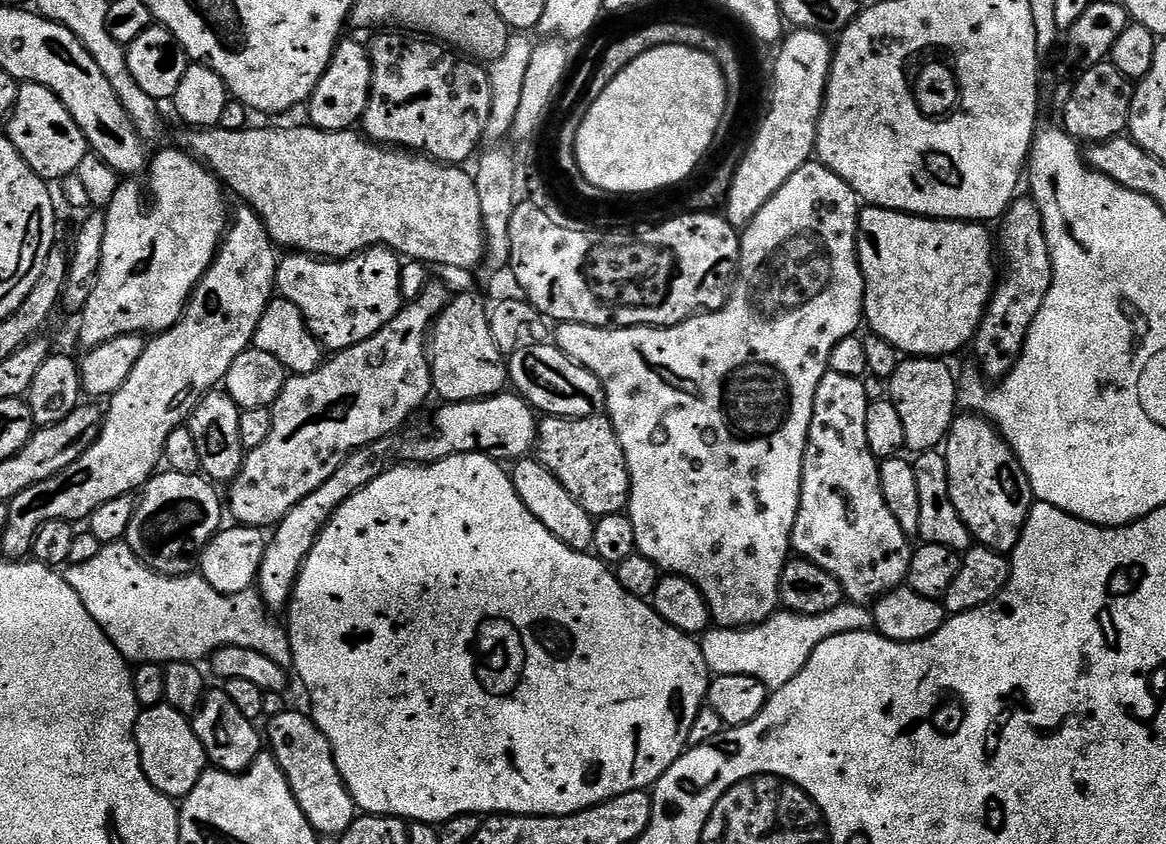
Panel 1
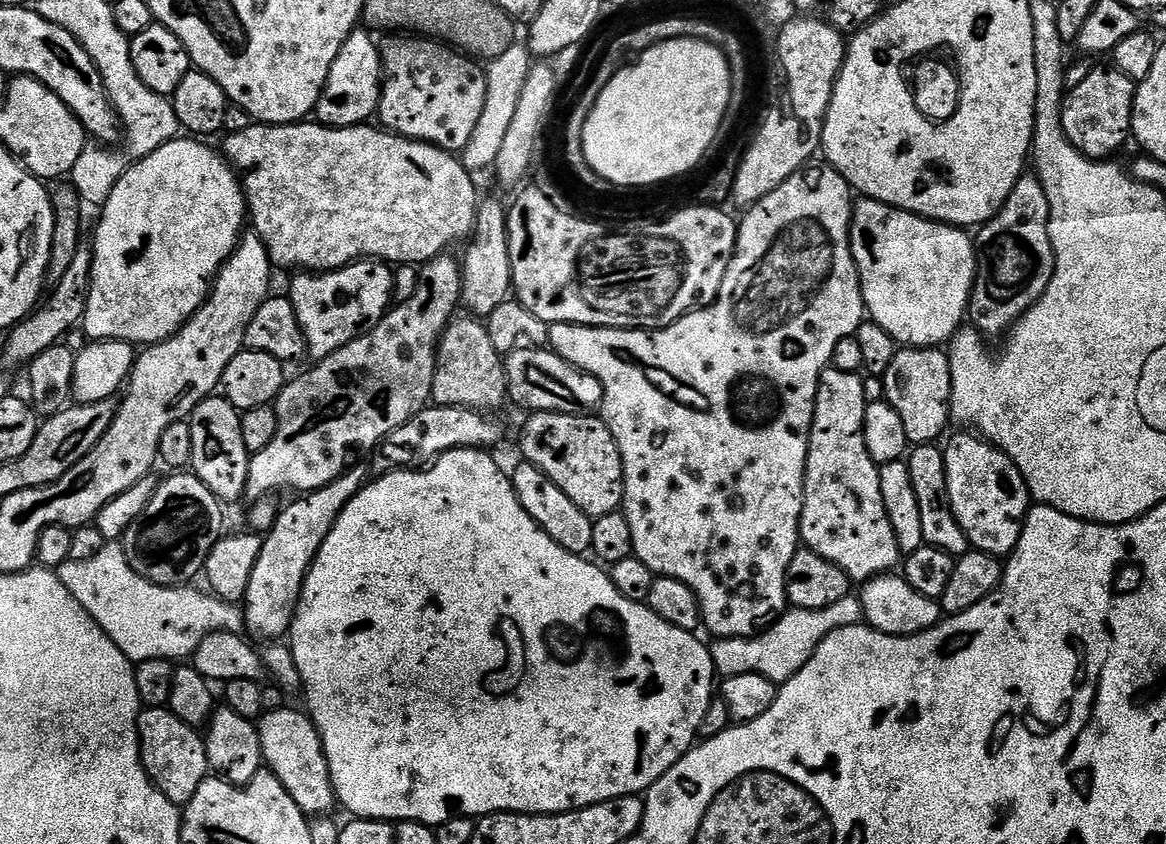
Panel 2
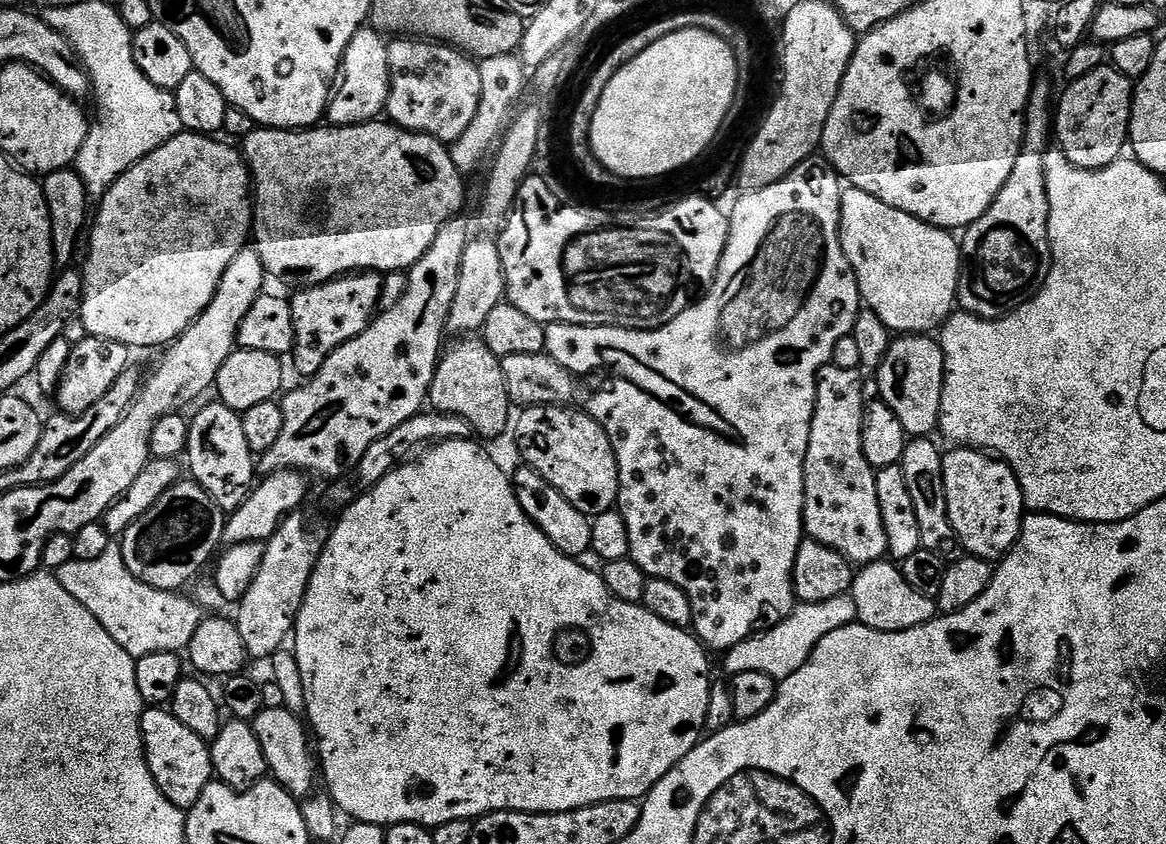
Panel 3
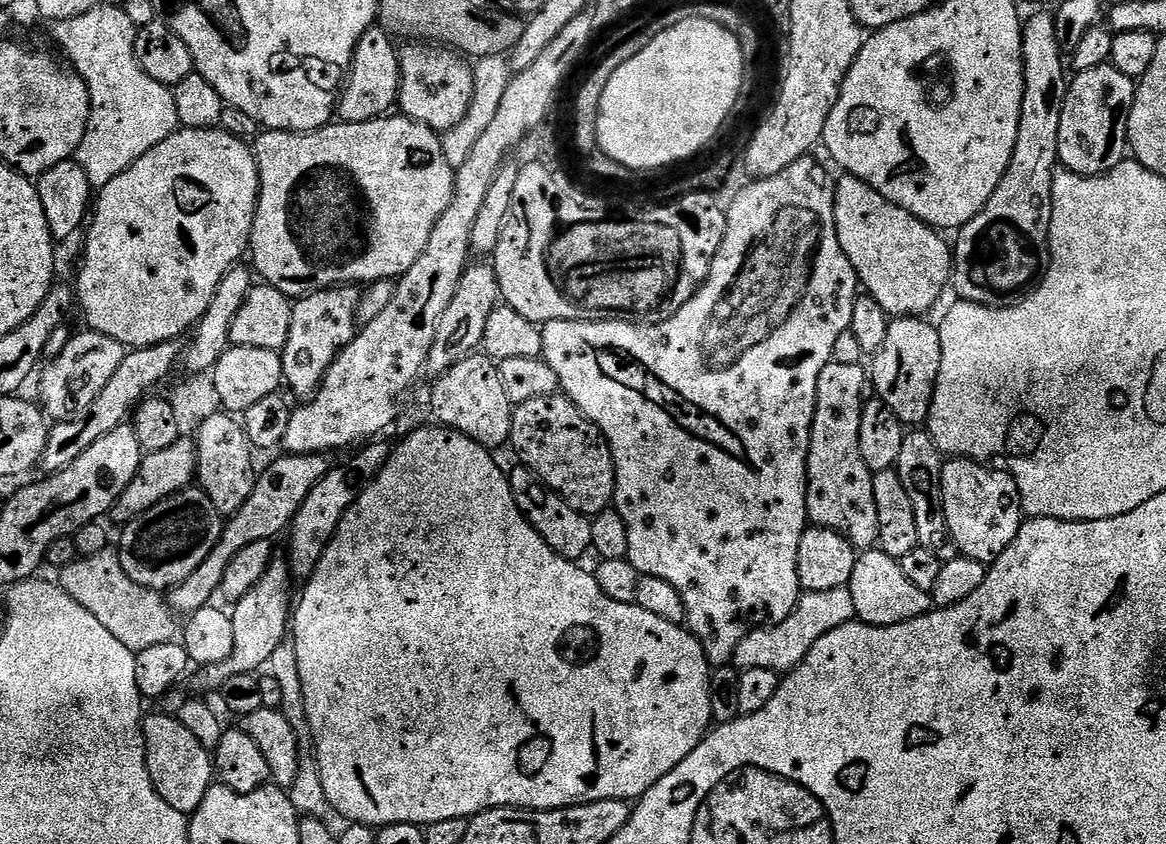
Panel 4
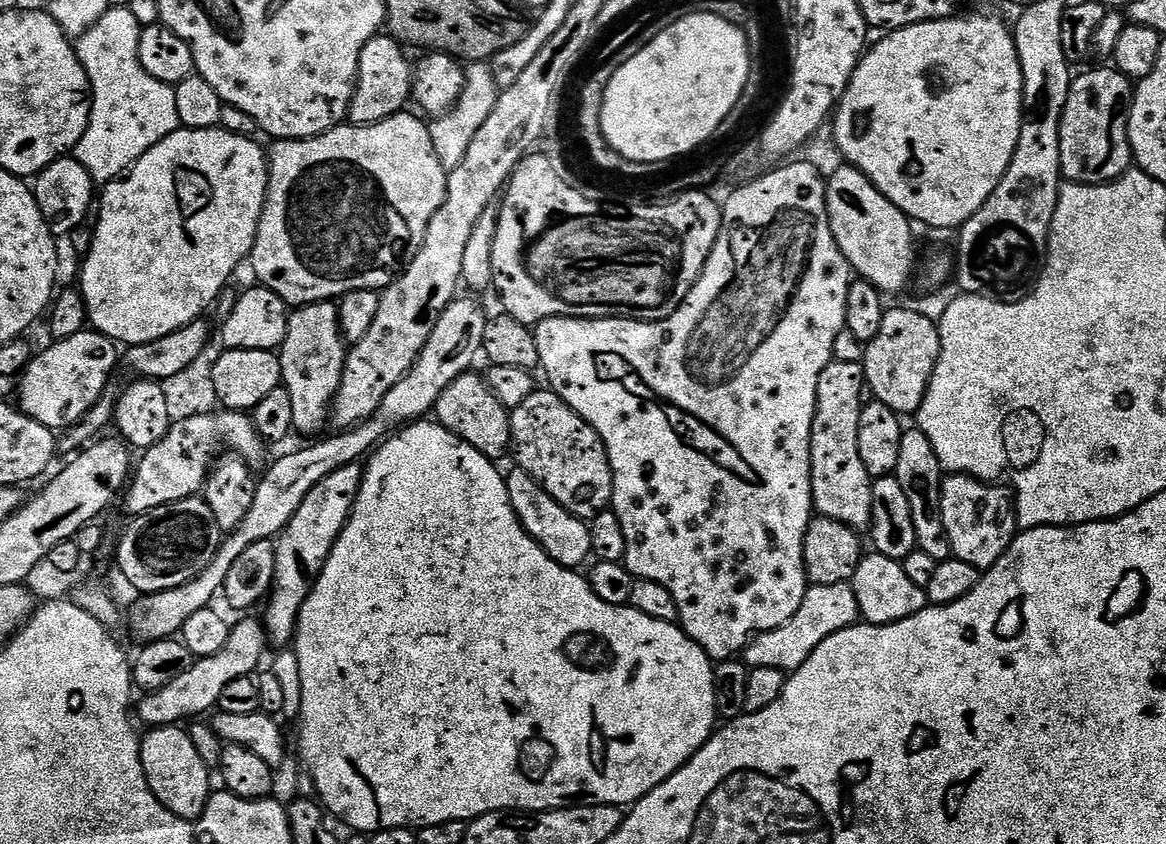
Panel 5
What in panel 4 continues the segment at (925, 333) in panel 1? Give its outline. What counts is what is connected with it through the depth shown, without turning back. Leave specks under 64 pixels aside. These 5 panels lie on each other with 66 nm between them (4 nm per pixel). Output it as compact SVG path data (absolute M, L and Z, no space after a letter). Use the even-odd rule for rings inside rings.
M844 174L836 180L836 201L834 202L834 218L838 230L838 242L850 258L850 262L856 271L857 281L862 285L863 291L873 296L886 310L889 317L915 317L920 318L928 312L940 300L944 287L949 287L954 267L954 252L943 240L941 233L923 224L918 218L914 218L906 210L894 206L882 194L878 194L866 182L858 178Z

